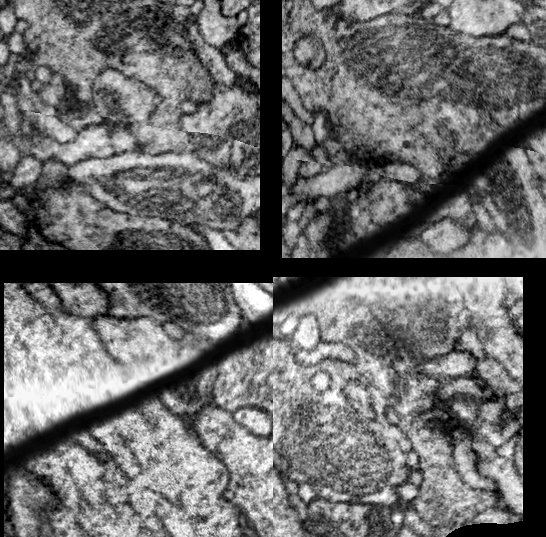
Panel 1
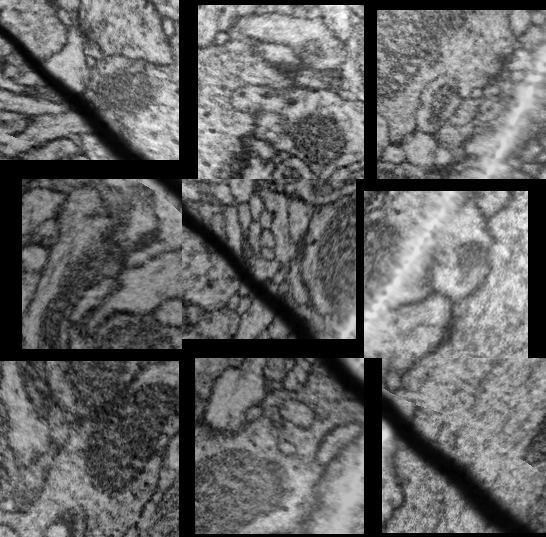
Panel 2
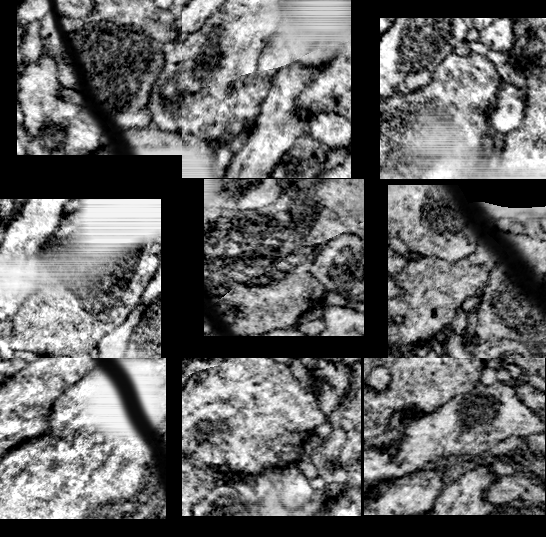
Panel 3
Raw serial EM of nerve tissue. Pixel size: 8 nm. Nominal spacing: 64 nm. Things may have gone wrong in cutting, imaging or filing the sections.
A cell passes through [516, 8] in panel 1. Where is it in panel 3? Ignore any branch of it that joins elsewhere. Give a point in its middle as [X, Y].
[469, 424]

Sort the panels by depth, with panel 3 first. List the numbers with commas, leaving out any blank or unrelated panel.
3, 2, 1

